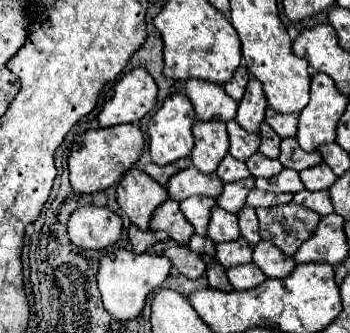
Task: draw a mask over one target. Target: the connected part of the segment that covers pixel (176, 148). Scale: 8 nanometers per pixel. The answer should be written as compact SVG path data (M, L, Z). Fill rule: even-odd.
M173 93L165 99L163 107L147 123L149 155L157 165L169 165L191 155L193 121L193 105L183 93Z

